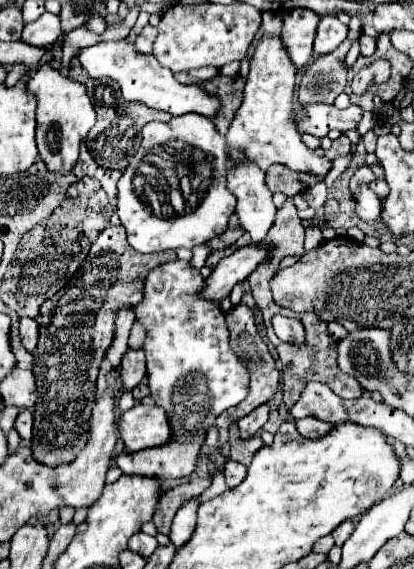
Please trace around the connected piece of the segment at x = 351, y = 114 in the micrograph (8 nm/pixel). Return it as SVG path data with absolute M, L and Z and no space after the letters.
M303 105L305 117L293 117L293 123L299 133L309 133L315 137L325 137L331 129L339 129L341 133L347 129L355 129L363 109L351 105L349 109L337 109L335 105Z

